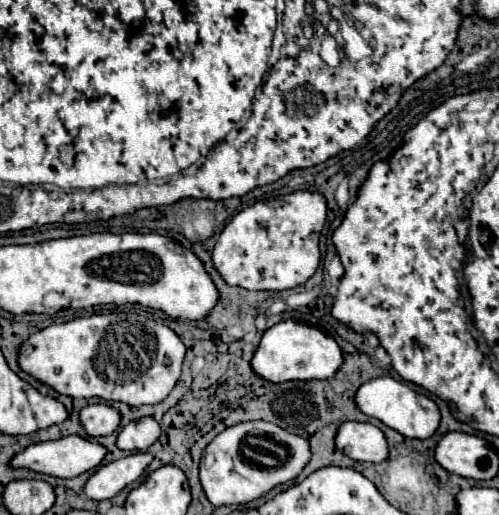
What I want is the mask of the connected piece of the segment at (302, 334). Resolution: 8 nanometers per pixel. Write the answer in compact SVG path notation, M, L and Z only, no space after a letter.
M283 320L269 328L251 360L253 370L269 382L289 382L289 380L325 380L331 378L343 364L343 350L335 338L327 336L319 328L307 326L299 320Z

